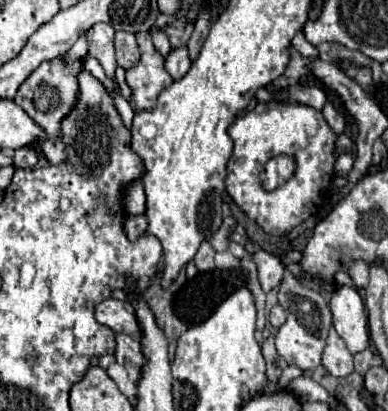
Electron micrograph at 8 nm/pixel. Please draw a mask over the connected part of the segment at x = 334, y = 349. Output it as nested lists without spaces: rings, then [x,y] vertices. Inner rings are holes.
[[[331,328],[329,340],[323,352],[323,366],[331,376],[345,378],[353,372],[353,354],[349,354],[345,342],[337,336],[337,332]]]

